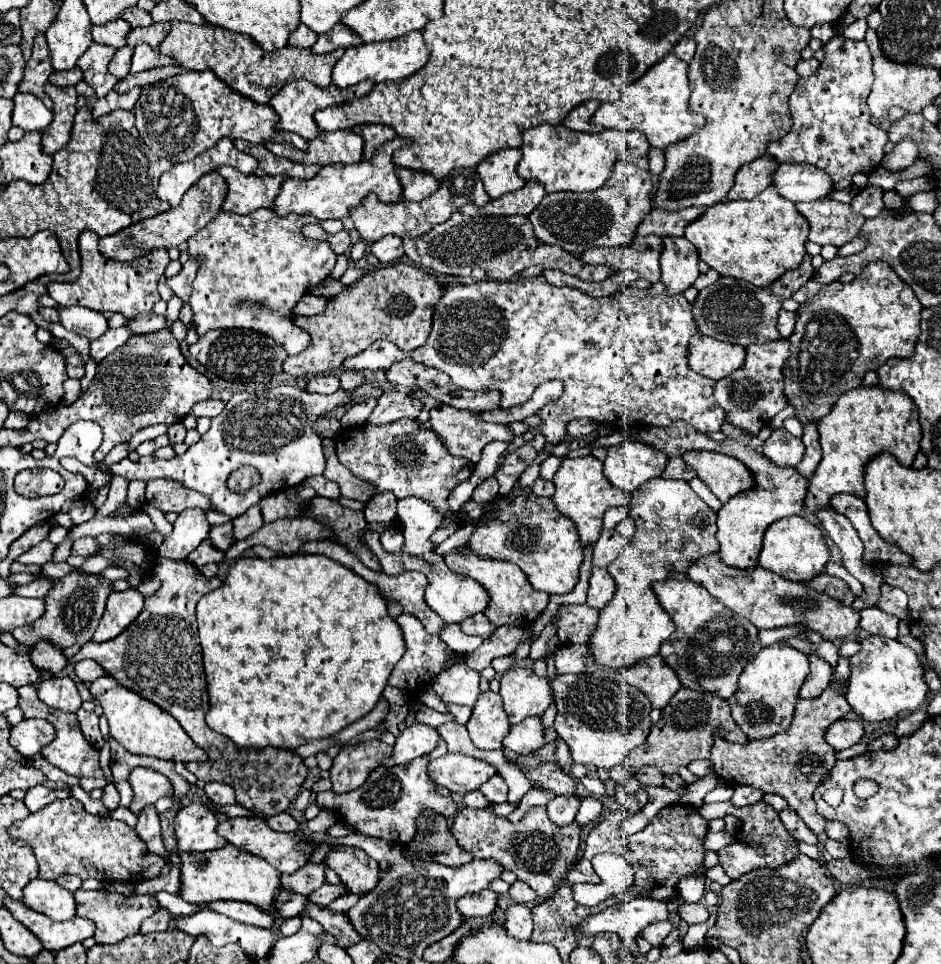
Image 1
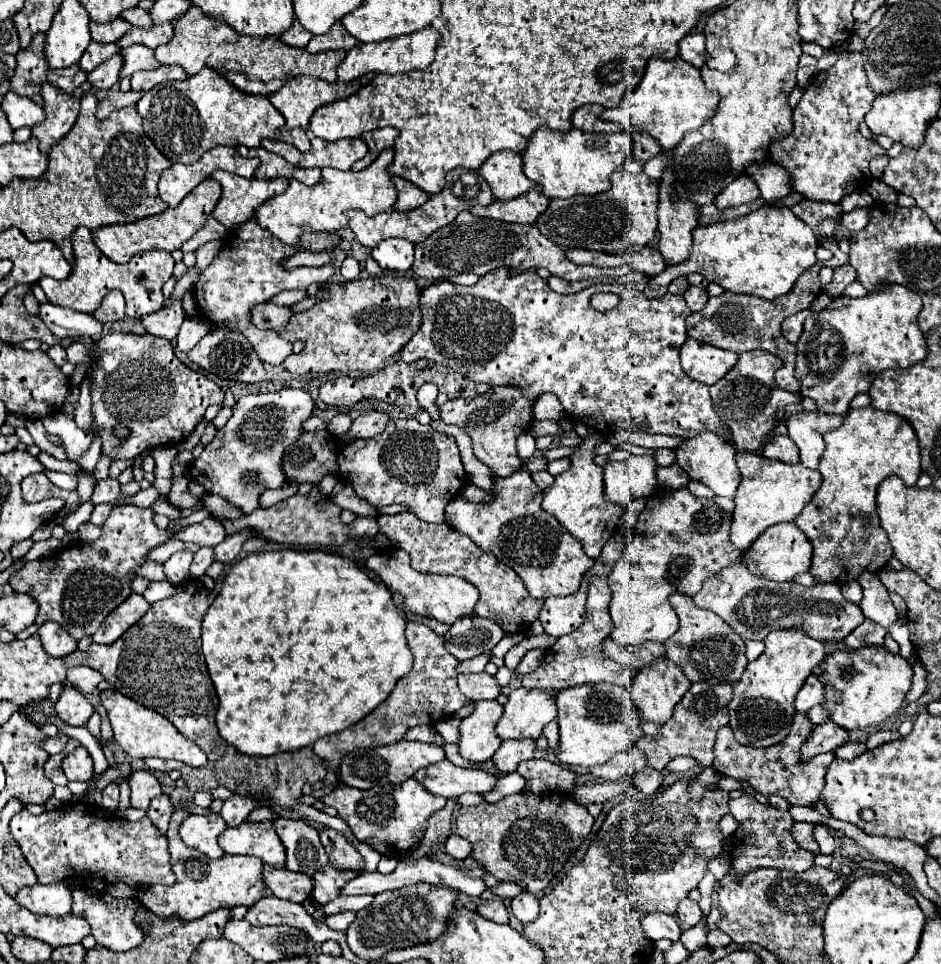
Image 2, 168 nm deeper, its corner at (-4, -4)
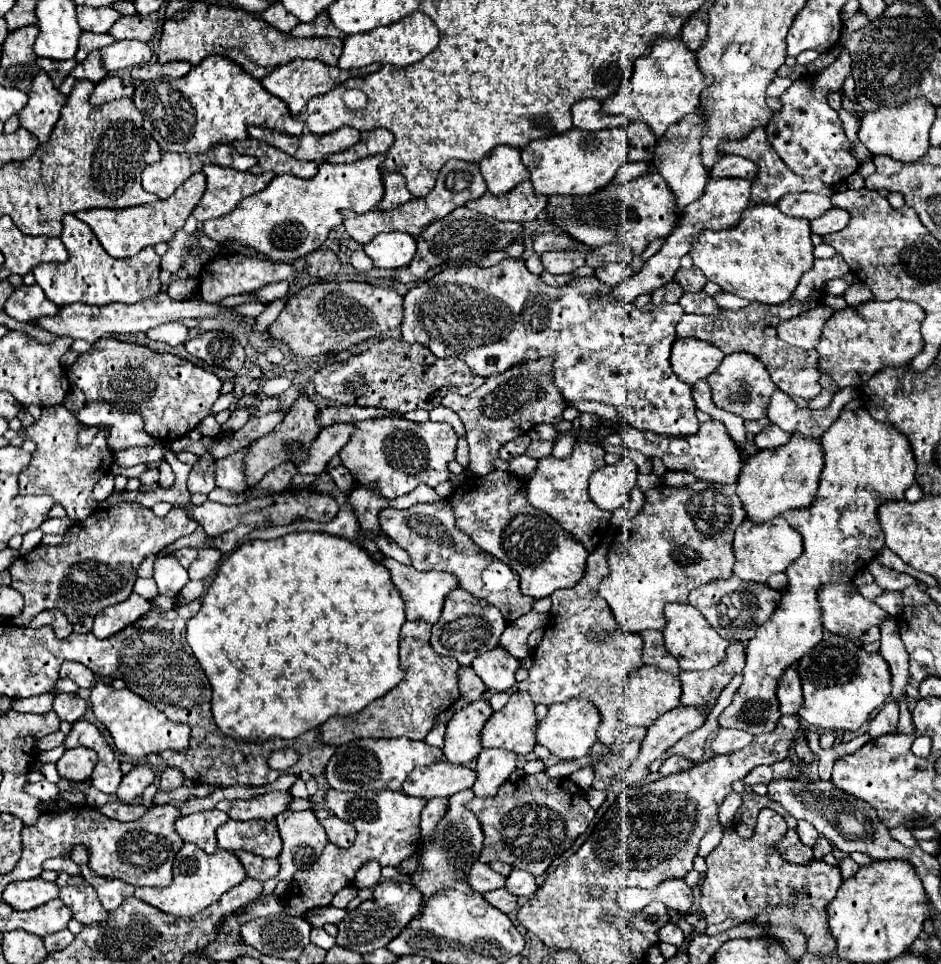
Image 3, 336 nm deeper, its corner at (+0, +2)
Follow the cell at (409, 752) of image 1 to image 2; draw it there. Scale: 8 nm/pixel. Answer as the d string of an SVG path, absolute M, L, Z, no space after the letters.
M396 742L380 748L366 748L366 750L354 750L342 758L342 764L338 768L338 780L344 782L350 788L358 790L370 790L376 784L402 784L408 778L412 778L420 768L426 768L430 764L436 764L444 760L442 746L436 744L424 744L424 742Z

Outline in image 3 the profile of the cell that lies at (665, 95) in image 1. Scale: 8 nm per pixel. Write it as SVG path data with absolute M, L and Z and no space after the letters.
M658 40L648 56L640 56L634 74L618 88L614 96L602 102L604 112L626 116L630 122L642 120L650 126L652 134L660 138L670 124L680 122L686 114L696 112L700 92L710 86L710 78L698 70L696 56L682 40Z

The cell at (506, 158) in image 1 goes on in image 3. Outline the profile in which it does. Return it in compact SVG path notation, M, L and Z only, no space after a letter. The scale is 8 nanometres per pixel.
M496 146L482 162L480 172L490 194L506 194L516 184L530 178L530 172L520 160L520 150L512 146Z

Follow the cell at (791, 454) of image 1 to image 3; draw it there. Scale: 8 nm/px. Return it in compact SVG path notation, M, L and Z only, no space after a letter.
M770 424L768 428L764 428L760 434L756 434L756 446L762 450L762 448L778 448L778 446L784 446L788 444L790 440L790 434L782 432L778 426Z

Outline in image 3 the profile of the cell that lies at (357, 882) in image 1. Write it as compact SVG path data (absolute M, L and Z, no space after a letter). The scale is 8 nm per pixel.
M318 810L316 812L316 818L318 822L324 826L326 830L326 836L332 844L336 844L338 848L350 848L354 844L354 838L356 838L356 830L352 824L336 818L334 814L326 812L326 810Z

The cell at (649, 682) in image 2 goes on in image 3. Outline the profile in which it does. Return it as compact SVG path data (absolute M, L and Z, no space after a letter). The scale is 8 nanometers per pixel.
M656 666L632 672L626 688L624 716L630 726L650 726L658 716L678 706L680 678Z

